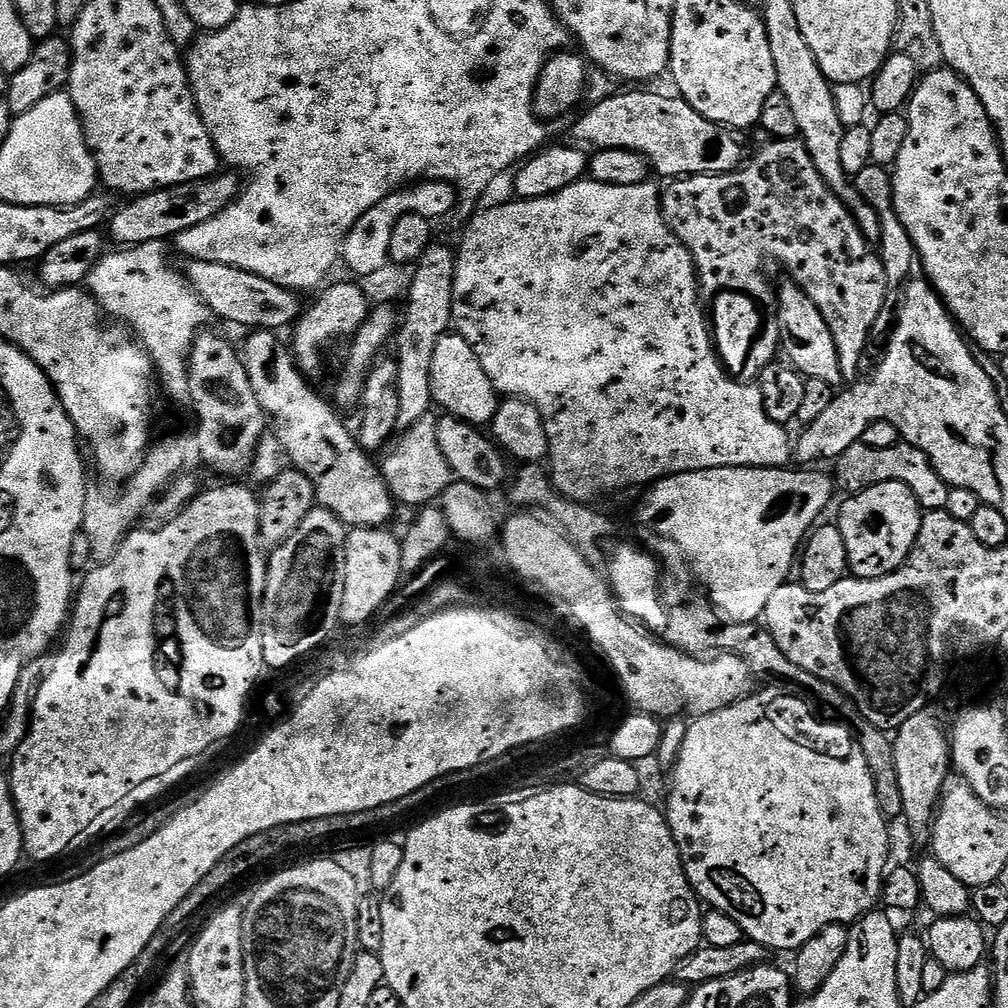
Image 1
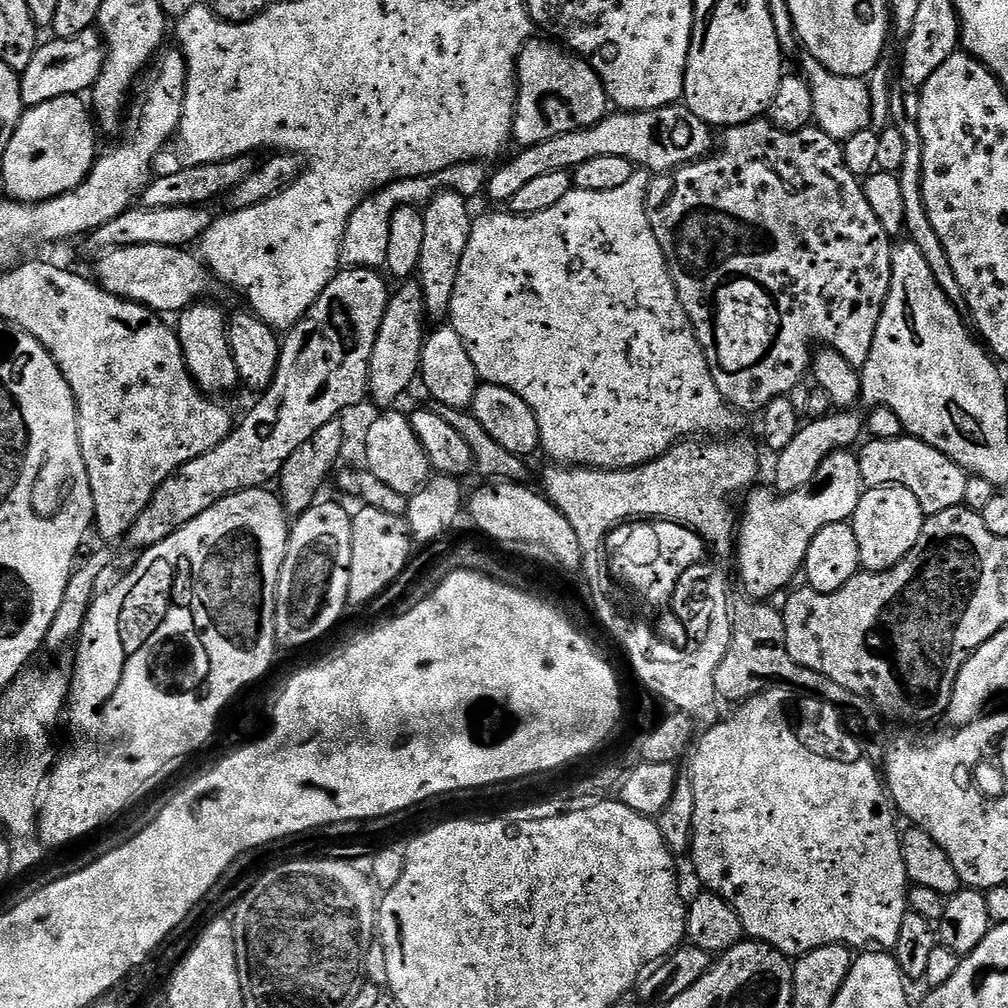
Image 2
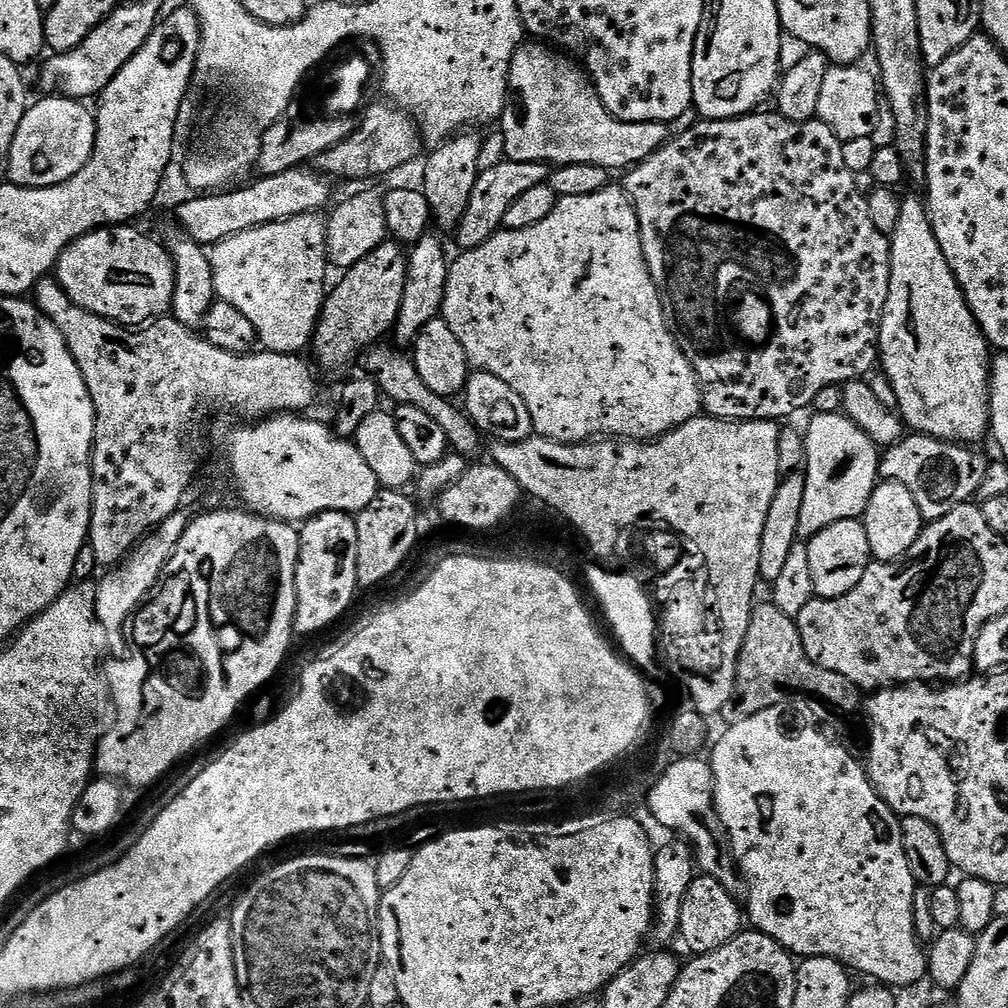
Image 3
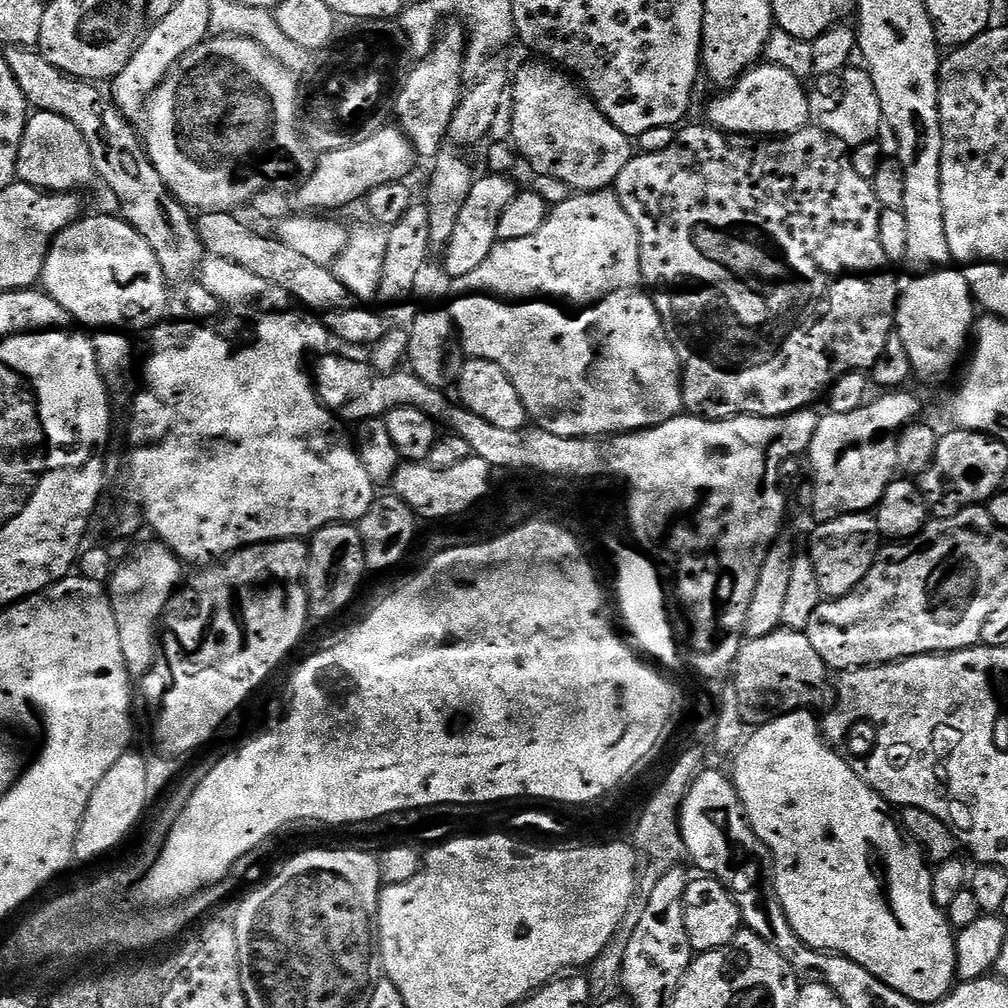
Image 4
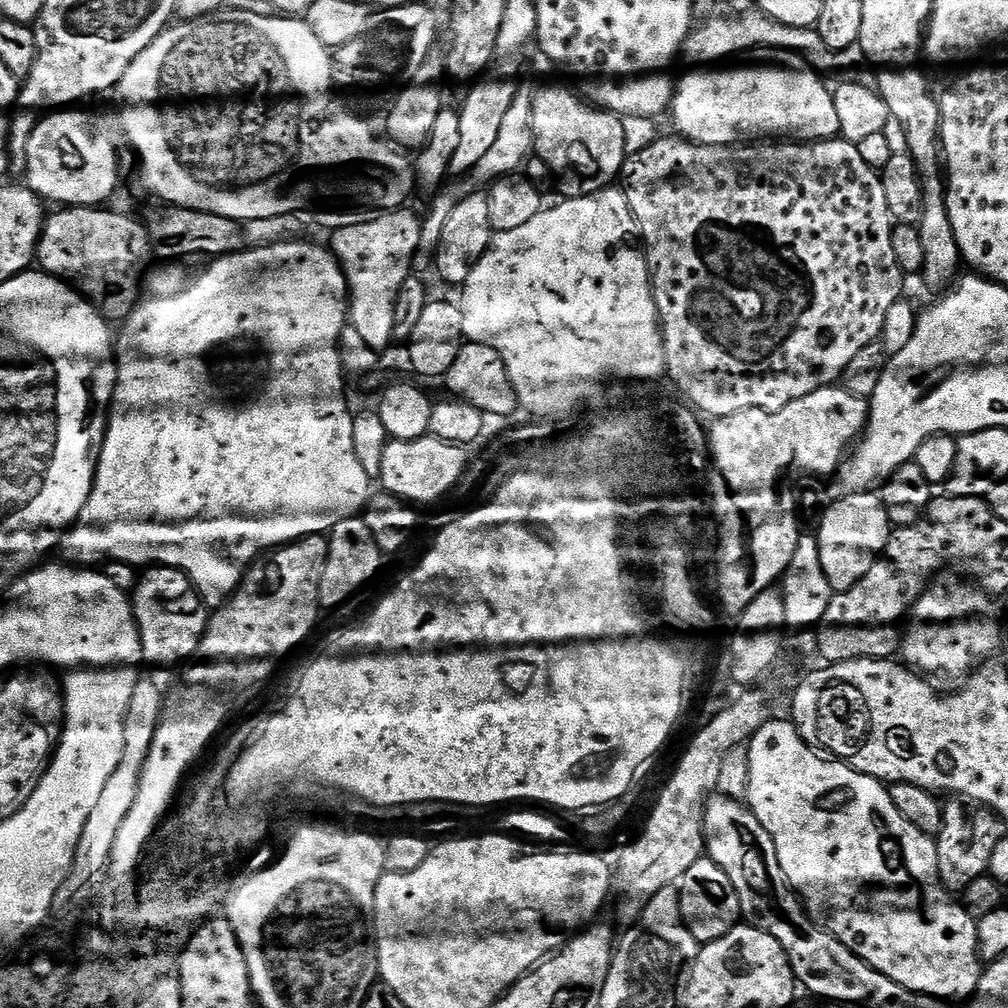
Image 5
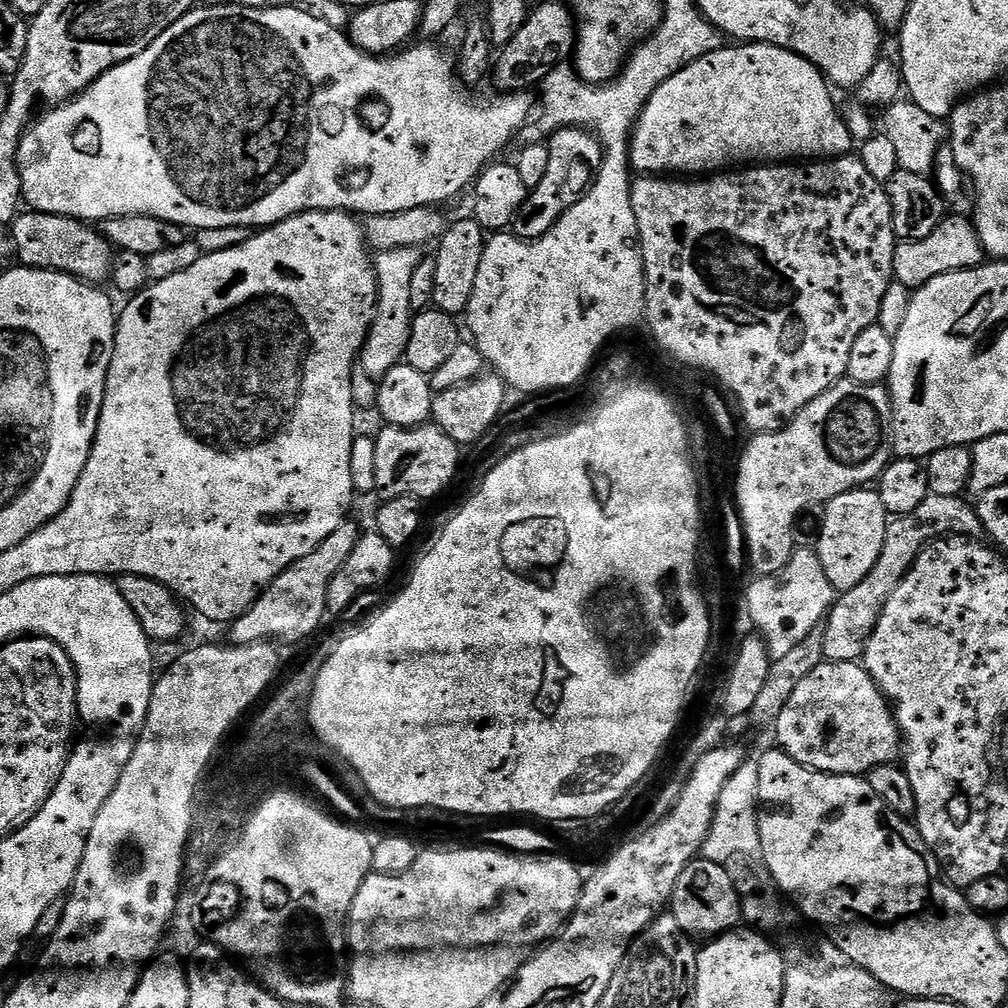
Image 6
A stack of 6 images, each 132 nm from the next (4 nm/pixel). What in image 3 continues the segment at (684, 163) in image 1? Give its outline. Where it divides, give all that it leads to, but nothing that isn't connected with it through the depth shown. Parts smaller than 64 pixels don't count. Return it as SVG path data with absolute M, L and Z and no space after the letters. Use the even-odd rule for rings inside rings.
M505 158L500 165L481 172L478 182L474 182L474 194L470 194L466 214L462 214L460 225L454 229L457 249L467 250L482 246L482 242L501 231L506 210L510 210L510 205L521 194L526 194L526 190L548 183L549 171L549 165L542 162L514 162Z

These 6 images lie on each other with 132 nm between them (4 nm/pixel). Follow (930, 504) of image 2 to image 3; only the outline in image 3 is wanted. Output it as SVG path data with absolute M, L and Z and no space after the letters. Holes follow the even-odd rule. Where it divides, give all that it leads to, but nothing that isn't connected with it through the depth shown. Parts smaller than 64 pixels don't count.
M908 434L892 447L883 449L880 458L880 476L884 480L893 480L906 486L906 490L910 490L910 494L914 494L914 502L918 502L925 521L931 522L950 514L950 510L954 510L959 504L969 503L975 497L978 486L982 486L982 478L986 474L989 461L984 460L983 454L976 451L980 450L972 446L953 444L950 440Z

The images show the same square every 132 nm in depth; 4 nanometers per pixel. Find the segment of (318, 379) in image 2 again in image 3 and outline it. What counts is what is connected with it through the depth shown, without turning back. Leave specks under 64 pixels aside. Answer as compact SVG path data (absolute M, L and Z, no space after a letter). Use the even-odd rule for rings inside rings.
M385 242L380 244L372 253L368 254L366 257L362 258L360 262L354 265L352 268L347 269L343 273L344 276L336 284L336 289L329 291L324 298L324 309L320 311L320 321L316 324L316 332L312 335L312 342L310 345L311 351L316 351L316 356L324 364L348 364L352 359L359 357L361 354L368 351L369 348L373 347L377 342L383 341L384 336L393 331L396 327L396 319L398 318L398 310L402 310L402 292L406 290L406 270L408 269L408 257L406 255L405 249L401 247L399 243L396 242Z

